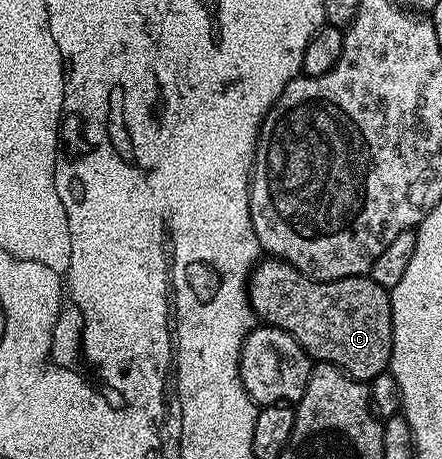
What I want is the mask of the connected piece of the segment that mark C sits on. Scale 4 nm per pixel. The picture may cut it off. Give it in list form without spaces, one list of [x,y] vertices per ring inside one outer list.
[[[265,258],[254,267],[247,285],[249,305],[266,325],[291,334],[314,361],[334,364],[352,380],[368,382],[389,367],[393,353],[393,315],[390,289],[379,286],[372,276],[348,276],[342,280],[312,280],[284,260]]]

